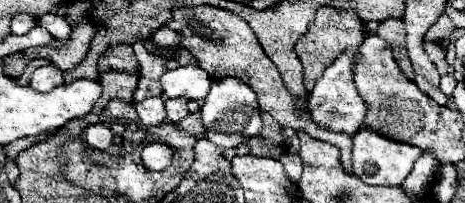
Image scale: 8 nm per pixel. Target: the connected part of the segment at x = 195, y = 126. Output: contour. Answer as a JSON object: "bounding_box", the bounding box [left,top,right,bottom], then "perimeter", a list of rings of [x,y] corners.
{"bounding_box":[176,113,204,137],"perimeter":[[[188,113],[186,119],[178,121],[176,123],[178,129],[186,129],[186,133],[190,133],[192,137],[204,137],[204,129],[202,129],[202,123],[200,123],[200,113]]]}

